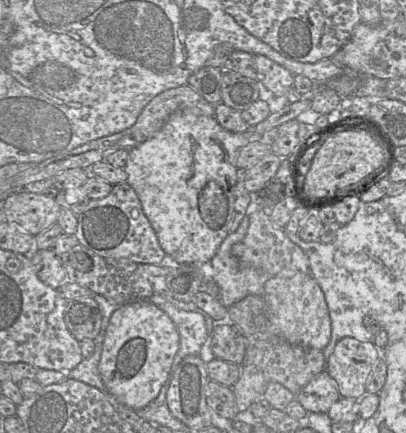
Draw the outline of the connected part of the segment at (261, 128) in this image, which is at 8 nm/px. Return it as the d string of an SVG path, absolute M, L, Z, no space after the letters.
M310 95L284 108L242 133L221 127L215 117L177 112L148 140L129 150L124 170L127 183L135 190L165 254L179 264L211 261L229 235L234 211L235 187L241 177L236 166L239 151L267 130L294 120L311 107Z

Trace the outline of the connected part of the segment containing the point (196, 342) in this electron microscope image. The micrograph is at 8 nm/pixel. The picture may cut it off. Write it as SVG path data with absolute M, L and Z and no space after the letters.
M153 293L148 300L171 318L179 332L180 345L172 365L173 375L184 357L200 353L204 342L212 335L216 322L202 310L192 312L179 309L158 293Z

